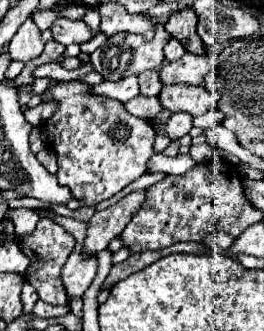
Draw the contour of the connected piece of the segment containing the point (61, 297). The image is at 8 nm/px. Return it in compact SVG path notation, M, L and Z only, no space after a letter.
M41 217L37 221L37 227L33 233L19 237L19 249L31 261L27 271L23 273L23 277L35 287L39 299L43 299L45 303L53 303L53 305L65 305L67 303L63 283L61 283L61 269L63 269L67 257L71 255L73 247L75 247L75 237L47 217Z

